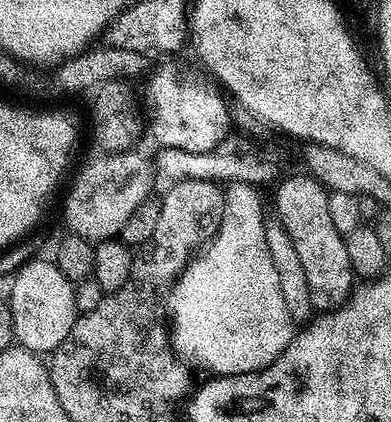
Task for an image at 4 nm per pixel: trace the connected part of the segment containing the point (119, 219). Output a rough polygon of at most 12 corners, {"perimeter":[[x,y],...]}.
{"perimeter":[[139,149],[101,153],[64,202],[67,229],[112,240],[153,197]]}

